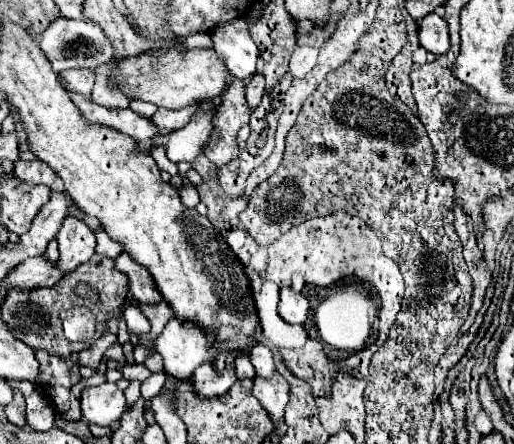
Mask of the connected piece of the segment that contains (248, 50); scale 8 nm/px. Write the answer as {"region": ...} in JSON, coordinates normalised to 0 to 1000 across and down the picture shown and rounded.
{"region":[[[477,38],[422,56],[411,70],[411,88],[414,110],[422,128],[438,142],[442,160],[461,178],[484,182],[500,160],[504,115],[484,79],[484,56]]]}

